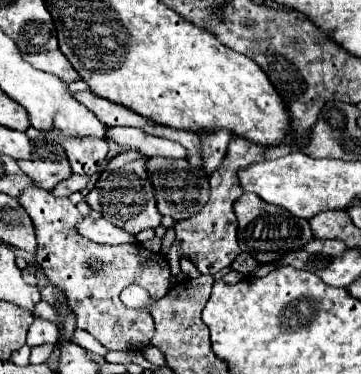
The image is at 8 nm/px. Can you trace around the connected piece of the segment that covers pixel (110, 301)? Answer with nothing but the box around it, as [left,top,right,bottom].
[19,186,171,352]

